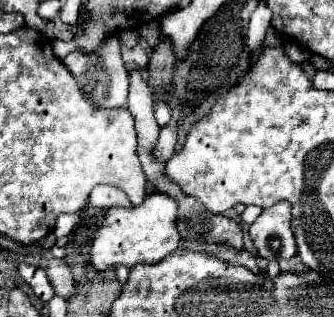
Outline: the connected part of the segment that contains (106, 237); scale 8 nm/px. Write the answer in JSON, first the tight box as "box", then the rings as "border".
{"box":[90,194,180,272],"border":[[[152,194],[140,206],[134,208],[110,208],[104,210],[98,230],[92,238],[90,264],[102,272],[106,268],[136,264],[156,264],[178,248],[180,236],[176,228],[176,202],[166,194]]]}

